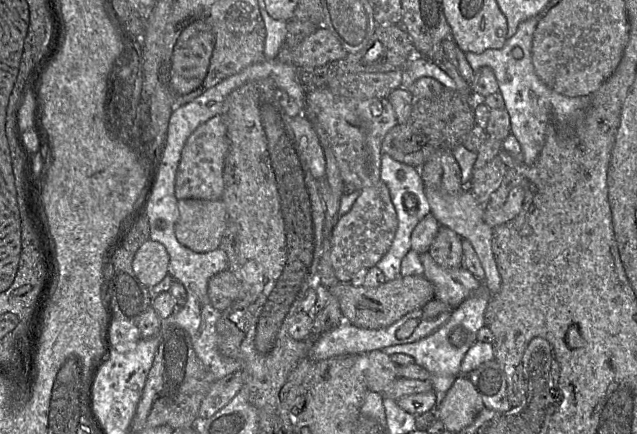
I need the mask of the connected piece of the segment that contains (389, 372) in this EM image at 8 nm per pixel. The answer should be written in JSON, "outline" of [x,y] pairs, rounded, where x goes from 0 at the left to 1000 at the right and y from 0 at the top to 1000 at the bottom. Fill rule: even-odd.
{"outline":[[[586,806],[575,816],[573,876],[579,901],[600,906],[623,864],[622,841],[600,806]]]}

